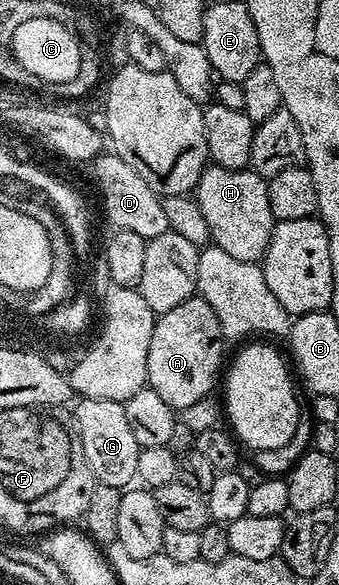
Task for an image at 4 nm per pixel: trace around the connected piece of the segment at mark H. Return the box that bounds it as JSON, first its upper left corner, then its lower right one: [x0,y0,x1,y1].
[195,164,275,263]

